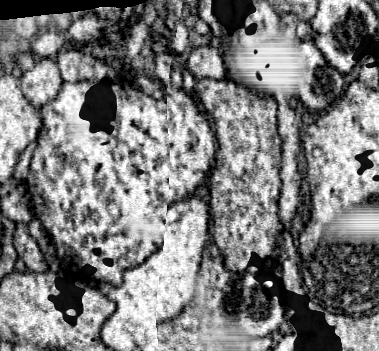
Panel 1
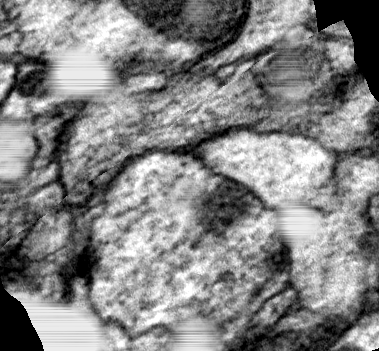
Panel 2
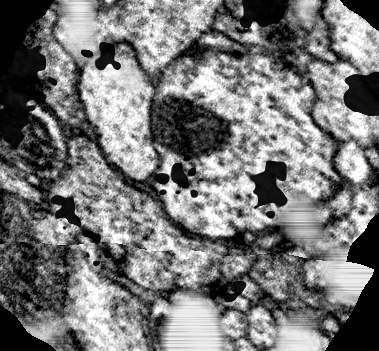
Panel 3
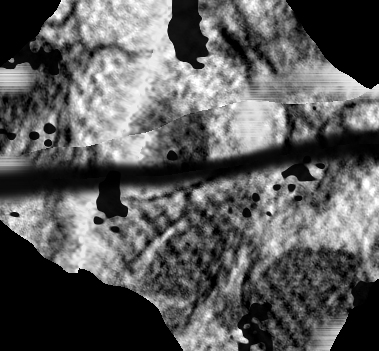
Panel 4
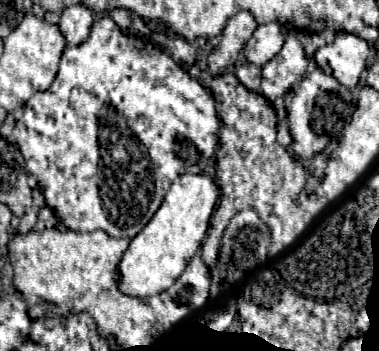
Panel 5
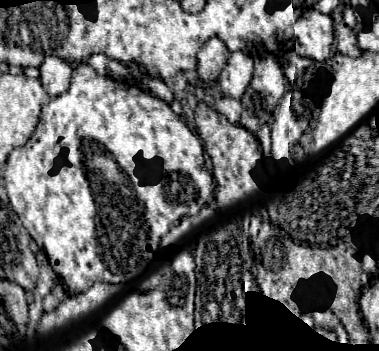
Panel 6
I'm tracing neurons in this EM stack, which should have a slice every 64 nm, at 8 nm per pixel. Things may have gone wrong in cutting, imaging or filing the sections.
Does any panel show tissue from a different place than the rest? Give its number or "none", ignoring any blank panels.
none

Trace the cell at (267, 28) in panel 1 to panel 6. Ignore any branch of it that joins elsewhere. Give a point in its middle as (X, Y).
(234, 82)

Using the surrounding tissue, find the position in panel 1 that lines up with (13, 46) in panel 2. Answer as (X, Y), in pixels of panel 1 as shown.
(365, 75)

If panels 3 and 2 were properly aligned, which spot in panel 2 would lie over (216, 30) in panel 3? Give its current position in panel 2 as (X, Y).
(290, 287)

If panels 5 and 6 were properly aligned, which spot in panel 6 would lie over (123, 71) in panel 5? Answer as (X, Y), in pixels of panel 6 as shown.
(104, 114)

